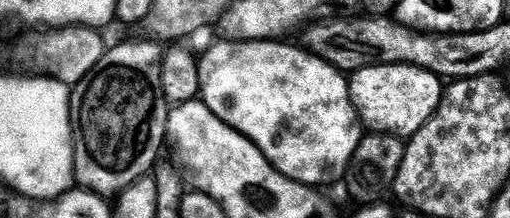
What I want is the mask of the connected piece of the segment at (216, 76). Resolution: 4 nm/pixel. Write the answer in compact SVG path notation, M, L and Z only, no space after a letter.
M286 40L215 41L196 62L198 82L202 85L200 98L216 117L224 120L224 124L256 144L256 148L260 148L260 152L264 152L267 160L284 176L305 186L326 188L345 179L363 138L364 126L350 99L347 75L301 45L289 46L288 43Z

